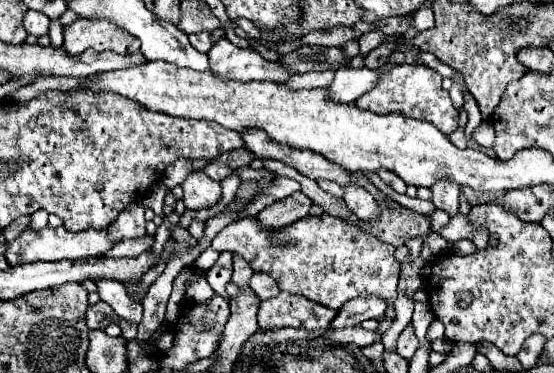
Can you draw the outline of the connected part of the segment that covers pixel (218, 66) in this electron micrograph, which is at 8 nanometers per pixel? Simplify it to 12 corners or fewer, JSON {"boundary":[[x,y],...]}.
{"boundary":[[221,38],[209,50],[211,74],[283,82],[291,74],[253,48]]}

